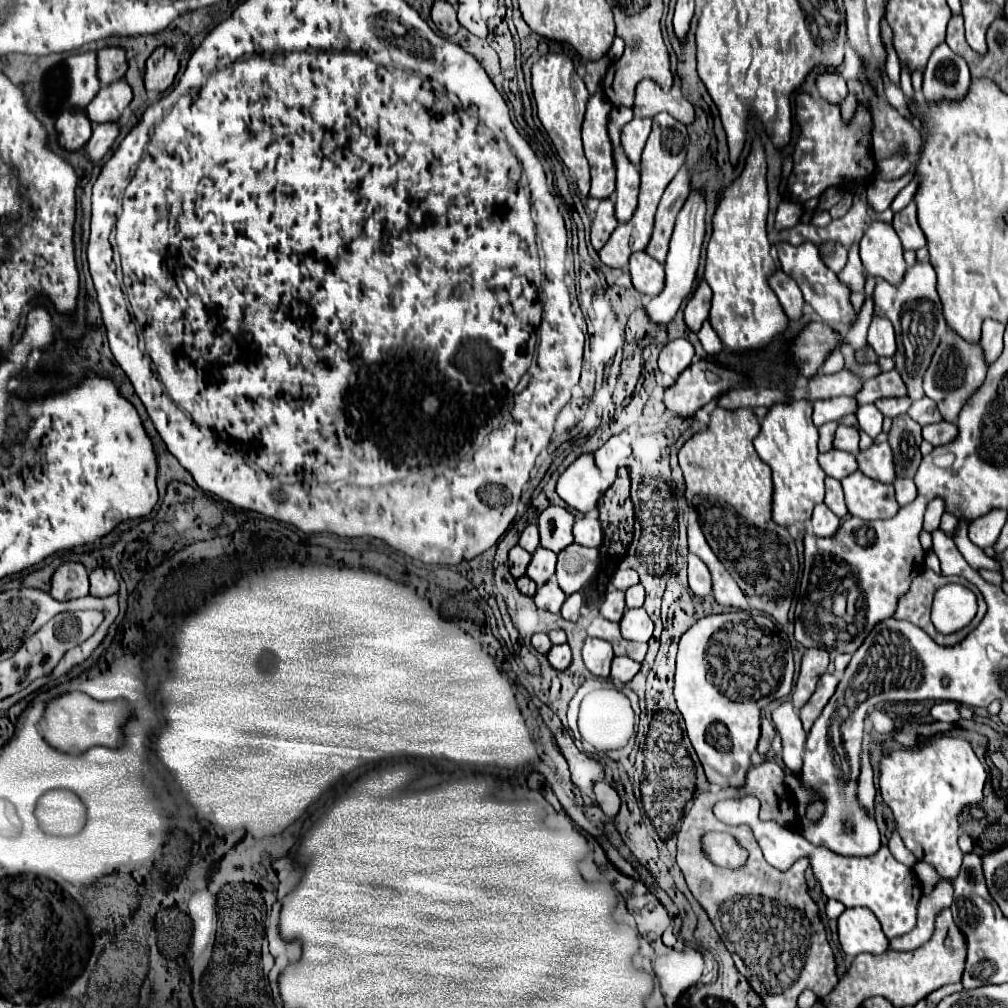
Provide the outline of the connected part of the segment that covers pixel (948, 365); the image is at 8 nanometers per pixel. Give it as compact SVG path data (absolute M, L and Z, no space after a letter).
M950 330L944 334L938 350L934 352L932 364L926 370L924 376L924 392L928 398L932 398L946 422L956 422L960 414L960 406L976 394L976 390L982 386L986 378L986 364L982 360L982 348L980 344L968 344Z

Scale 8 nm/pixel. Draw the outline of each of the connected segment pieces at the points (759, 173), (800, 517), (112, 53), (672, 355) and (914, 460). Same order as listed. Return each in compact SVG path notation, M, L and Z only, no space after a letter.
M758 136L736 180L718 192L718 204L712 218L712 236L706 248L704 278L712 288L710 324L720 340L736 352L766 346L776 334L784 332L788 316L766 278L774 272L770 242L766 236L768 192L766 192L766 154Z
M792 402L776 404L768 410L762 420L762 430L754 440L758 456L772 466L774 482L774 500L772 500L772 518L790 528L796 522L806 522L812 516L816 504L824 500L824 470L818 464L818 430L812 424L812 402Z
M108 46L98 50L98 78L104 86L122 80L126 70L128 70L128 60L124 48Z
M686 338L670 340L658 356L658 368L662 370L662 374L678 378L680 372L686 370L686 366L692 362L692 358L694 358L694 348Z
M898 416L892 422L892 430L888 432L888 444L892 448L896 478L914 478L916 470L922 462L920 454L920 436L922 426L916 424L910 416Z

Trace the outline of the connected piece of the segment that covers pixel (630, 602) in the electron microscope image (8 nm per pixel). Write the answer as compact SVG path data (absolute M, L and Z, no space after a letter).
M636 584L626 590L626 608L640 608L644 604L644 588Z

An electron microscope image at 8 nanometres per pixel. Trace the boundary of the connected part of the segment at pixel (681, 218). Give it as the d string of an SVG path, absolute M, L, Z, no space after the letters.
M692 192L688 196L684 208L680 210L678 218L676 218L676 228L674 228L674 234L672 234L670 250L668 250L668 258L666 258L666 286L646 306L646 312L650 316L650 320L656 322L656 324L668 324L676 316L682 300L692 290L696 270L698 270L698 260L700 260L700 246L702 246L702 240L704 240L704 212L706 212L706 204L704 204L702 194Z

